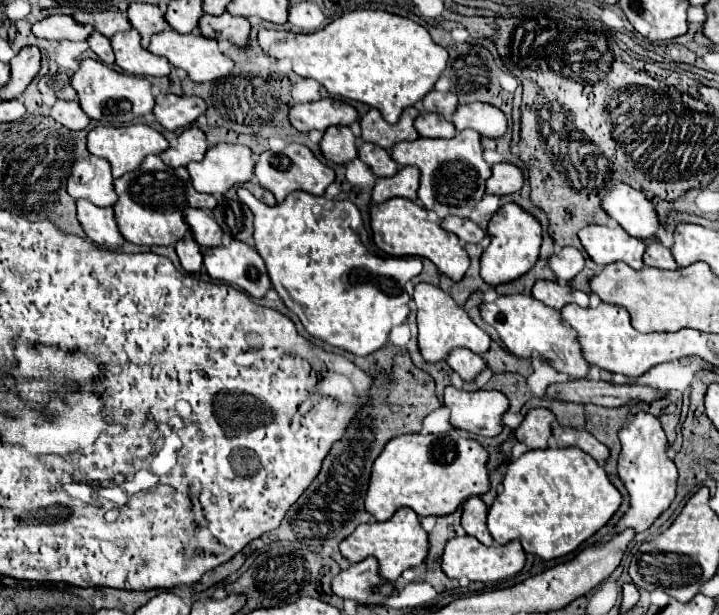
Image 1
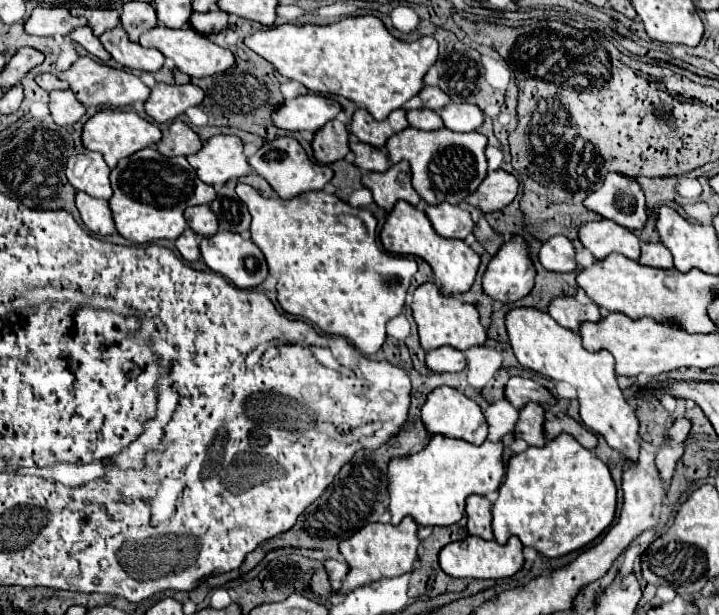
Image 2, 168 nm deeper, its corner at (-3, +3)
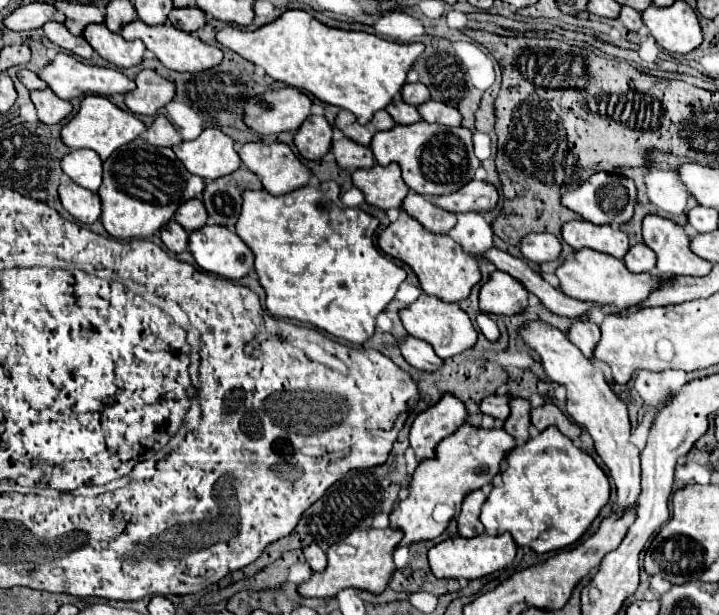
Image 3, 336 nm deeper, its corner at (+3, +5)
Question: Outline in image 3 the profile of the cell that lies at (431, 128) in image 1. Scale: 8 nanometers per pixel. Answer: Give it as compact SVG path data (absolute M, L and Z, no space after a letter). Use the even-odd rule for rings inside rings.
M396 98L390 106L386 106L388 114L394 118L396 124L414 124L414 122L420 122L420 112L416 106L410 106L406 104L404 100Z

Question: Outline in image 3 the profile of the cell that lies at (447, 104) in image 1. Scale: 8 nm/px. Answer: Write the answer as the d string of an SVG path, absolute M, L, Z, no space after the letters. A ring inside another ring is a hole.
M416 82L416 84L404 84L402 98L404 98L404 102L408 102L412 106L420 106L426 100L430 100L430 90L428 90L428 86L424 86L420 82Z

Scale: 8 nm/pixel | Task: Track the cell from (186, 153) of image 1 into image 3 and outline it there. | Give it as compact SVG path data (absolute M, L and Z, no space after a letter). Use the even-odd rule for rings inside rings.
M156 116L154 124L144 132L140 134L142 140L146 140L148 144L152 146L178 146L182 140L182 136L178 134L178 130L172 126L172 122L166 118L166 116Z

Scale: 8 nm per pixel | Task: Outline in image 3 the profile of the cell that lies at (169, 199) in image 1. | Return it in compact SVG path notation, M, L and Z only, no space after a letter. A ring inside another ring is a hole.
M136 138L104 162L104 180L98 190L102 198L100 220L114 238L150 238L172 220L176 208L192 198L200 198L202 192L204 180L190 174L172 148L156 148Z

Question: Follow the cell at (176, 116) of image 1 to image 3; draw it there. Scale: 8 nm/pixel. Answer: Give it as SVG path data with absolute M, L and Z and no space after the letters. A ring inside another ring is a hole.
M142 70L136 76L136 90L126 94L126 106L134 114L156 116L176 94L176 86L170 80L158 76L154 70Z

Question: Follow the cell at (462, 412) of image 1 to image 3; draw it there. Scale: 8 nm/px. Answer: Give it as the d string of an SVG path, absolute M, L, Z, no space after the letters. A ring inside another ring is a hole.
M442 394L442 398L430 406L428 410L420 412L410 430L410 446L416 452L418 460L432 458L436 444L454 434L460 426L468 422L468 410L454 394Z

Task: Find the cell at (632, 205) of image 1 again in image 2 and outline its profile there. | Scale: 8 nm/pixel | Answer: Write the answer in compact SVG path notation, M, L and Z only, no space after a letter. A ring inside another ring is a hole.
M610 172L602 186L586 196L584 206L628 230L642 230L648 220L640 184L624 174Z

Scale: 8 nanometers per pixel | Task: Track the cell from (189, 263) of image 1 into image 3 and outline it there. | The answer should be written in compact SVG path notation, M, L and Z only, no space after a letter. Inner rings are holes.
M170 220L164 228L162 228L162 242L166 244L166 248L174 254L182 254L188 248L188 232L176 222Z

